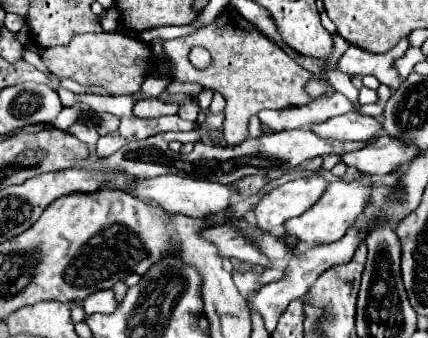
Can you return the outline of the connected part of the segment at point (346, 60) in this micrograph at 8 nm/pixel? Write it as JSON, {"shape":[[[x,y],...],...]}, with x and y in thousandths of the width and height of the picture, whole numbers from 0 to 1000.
{"shape":[[[939,115],[925,133],[925,145],[897,163],[874,163],[832,133],[818,133],[813,151],[790,175],[785,198],[808,222],[879,222],[888,246],[925,263],[935,251],[935,234],[921,204],[921,175],[939,169],[949,145],[953,145],[953,115]]]}

